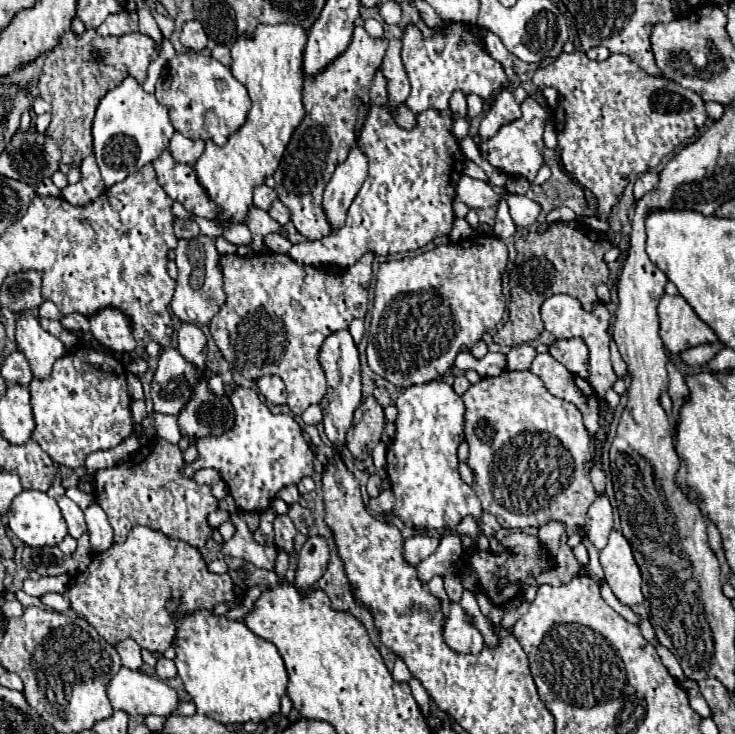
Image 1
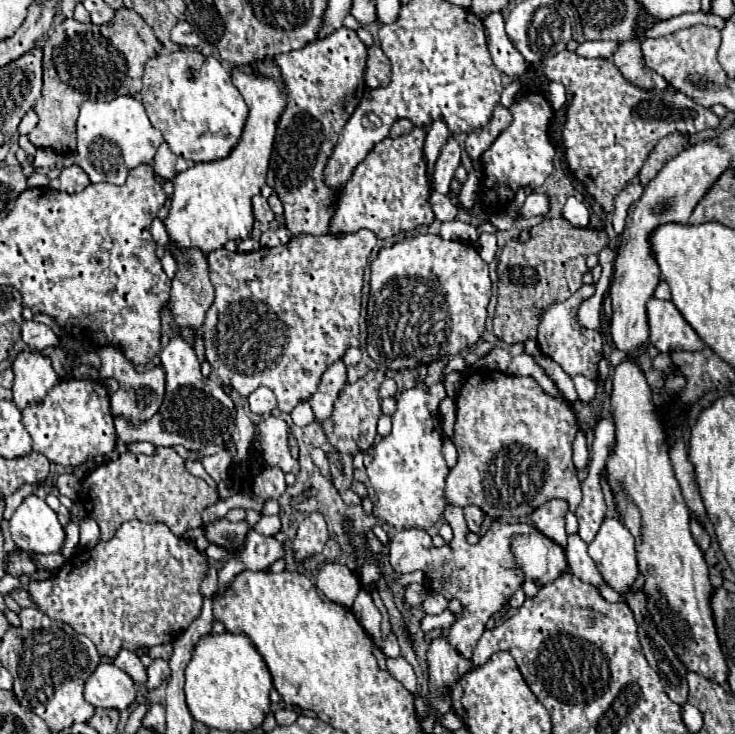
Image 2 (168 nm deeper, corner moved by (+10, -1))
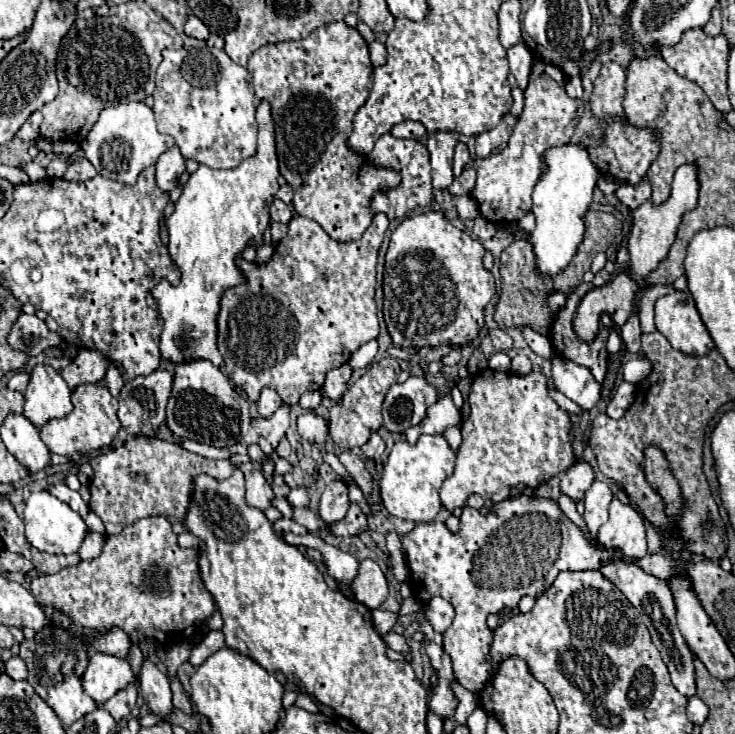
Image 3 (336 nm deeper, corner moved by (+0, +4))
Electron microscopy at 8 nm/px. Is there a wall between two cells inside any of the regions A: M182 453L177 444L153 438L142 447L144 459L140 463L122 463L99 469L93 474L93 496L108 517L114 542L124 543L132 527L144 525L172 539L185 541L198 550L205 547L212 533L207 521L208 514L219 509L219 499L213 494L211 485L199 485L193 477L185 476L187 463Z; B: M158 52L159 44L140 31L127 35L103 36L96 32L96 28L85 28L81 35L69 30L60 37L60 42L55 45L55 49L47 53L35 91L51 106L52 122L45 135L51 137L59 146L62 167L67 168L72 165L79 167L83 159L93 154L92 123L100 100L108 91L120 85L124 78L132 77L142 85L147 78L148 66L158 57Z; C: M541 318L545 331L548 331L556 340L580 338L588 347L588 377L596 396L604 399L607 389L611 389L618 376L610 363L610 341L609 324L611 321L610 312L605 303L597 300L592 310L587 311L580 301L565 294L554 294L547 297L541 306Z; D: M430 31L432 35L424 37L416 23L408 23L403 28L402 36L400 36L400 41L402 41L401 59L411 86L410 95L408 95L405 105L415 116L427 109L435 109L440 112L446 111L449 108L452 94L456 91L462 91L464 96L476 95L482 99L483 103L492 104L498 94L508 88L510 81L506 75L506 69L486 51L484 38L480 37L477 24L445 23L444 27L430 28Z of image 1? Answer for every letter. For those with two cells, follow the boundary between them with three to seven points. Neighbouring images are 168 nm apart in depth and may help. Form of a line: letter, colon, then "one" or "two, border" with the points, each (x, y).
A: one
B: one
C: one
D: one

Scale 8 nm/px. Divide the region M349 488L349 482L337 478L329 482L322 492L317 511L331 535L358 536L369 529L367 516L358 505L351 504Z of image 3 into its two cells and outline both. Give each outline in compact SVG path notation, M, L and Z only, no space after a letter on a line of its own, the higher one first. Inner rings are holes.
M342 478L329 482L328 486L324 488L317 511L319 517L327 525L337 523L337 521L342 520L348 514L351 504L349 488L349 482L346 482Z
M350 504L348 514L337 523L327 525L327 531L331 535L339 535L341 537L356 535L367 531L369 526L367 524L367 516L360 510L356 504Z

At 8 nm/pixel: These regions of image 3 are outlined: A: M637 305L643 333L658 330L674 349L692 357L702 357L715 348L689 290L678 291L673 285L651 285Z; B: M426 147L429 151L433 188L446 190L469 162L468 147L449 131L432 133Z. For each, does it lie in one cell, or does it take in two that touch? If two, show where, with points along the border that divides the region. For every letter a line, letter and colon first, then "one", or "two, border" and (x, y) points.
A: two, border (677, 290), (664, 294), (655, 301), (653, 318), (656, 329)
B: two, border (457, 140), (453, 147), (452, 156), (452, 173), (455, 176)

